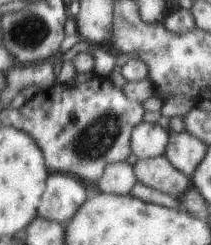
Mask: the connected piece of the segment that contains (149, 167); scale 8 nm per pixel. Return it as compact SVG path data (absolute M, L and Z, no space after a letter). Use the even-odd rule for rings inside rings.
M164 155L137 159L132 170L137 181L172 197L181 198L191 186L189 176L177 170Z

